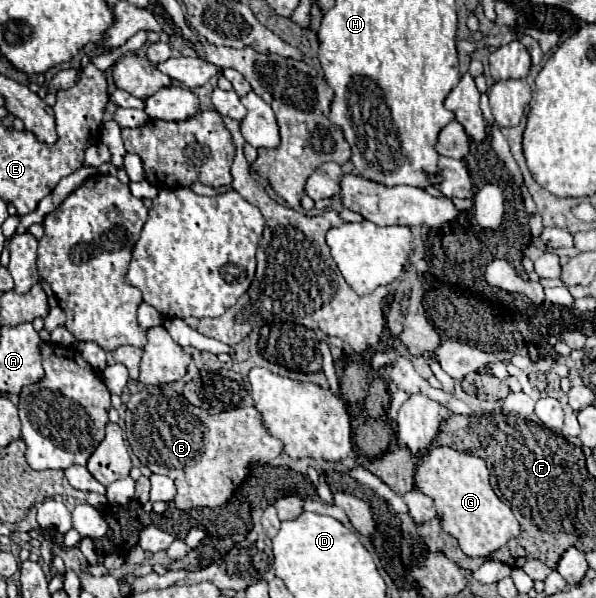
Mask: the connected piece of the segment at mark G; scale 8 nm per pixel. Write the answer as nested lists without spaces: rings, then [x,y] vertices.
[[[434,447],[416,469],[416,489],[434,499],[444,531],[458,539],[460,549],[468,557],[488,557],[494,549],[506,545],[506,541],[520,533],[512,509],[492,491],[488,467],[480,457],[450,447]]]

